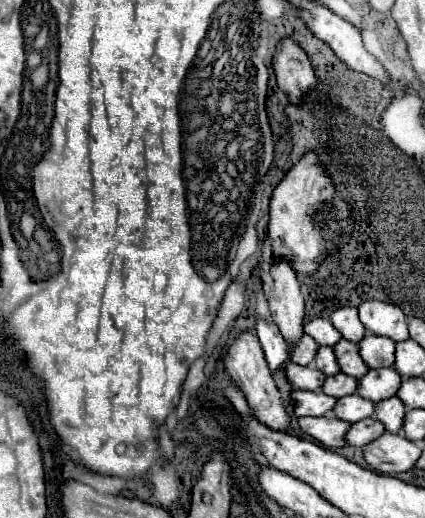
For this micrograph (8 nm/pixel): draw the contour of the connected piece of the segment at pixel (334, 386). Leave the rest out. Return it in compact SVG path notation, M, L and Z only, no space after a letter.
M334 374L334 376L328 376L322 384L322 392L332 396L332 398L342 398L342 396L348 396L348 394L354 394L356 392L356 386L358 386L358 380L352 378L352 376L346 376L346 374Z

